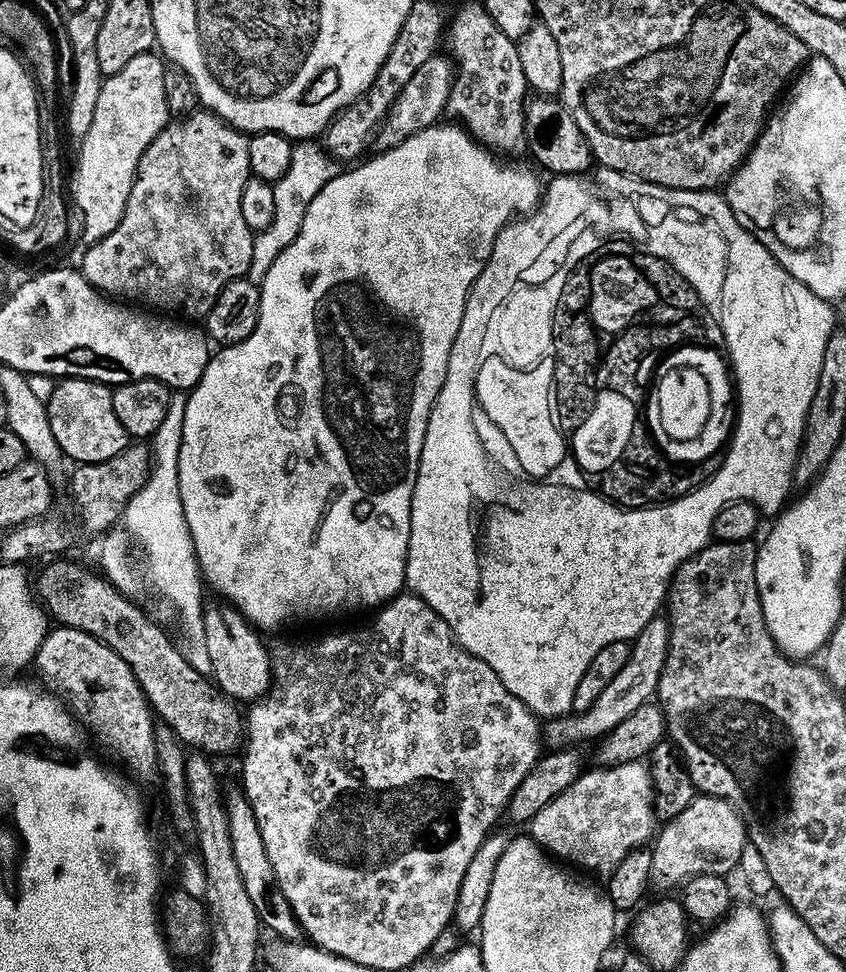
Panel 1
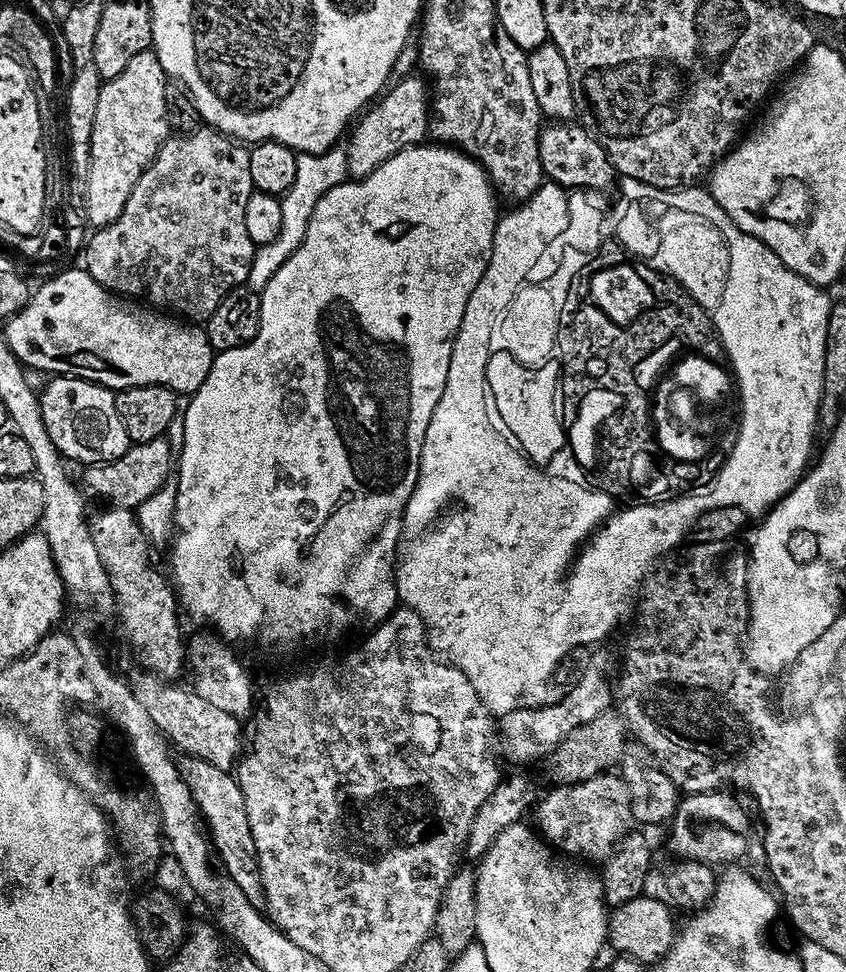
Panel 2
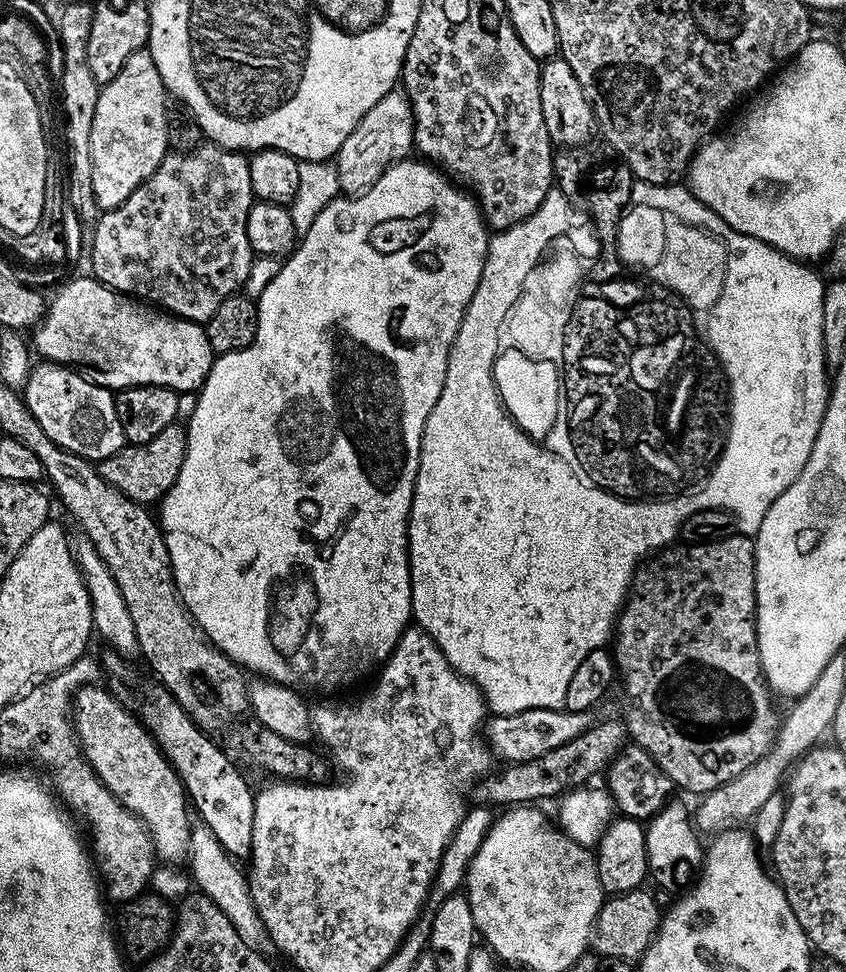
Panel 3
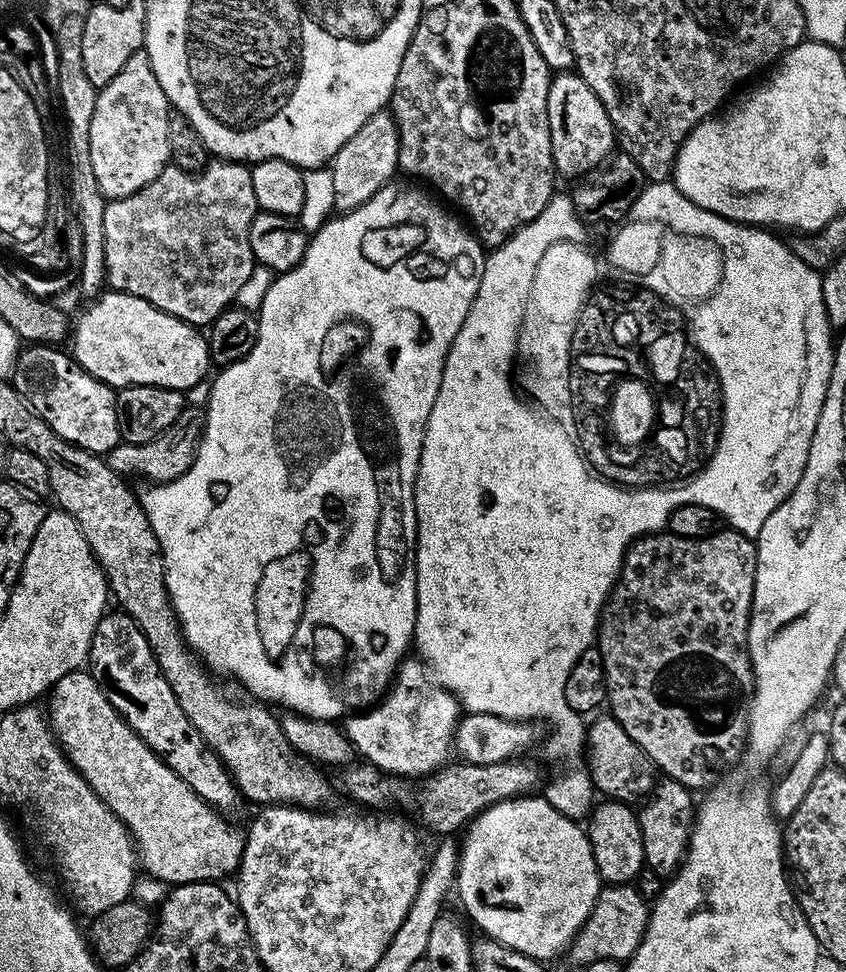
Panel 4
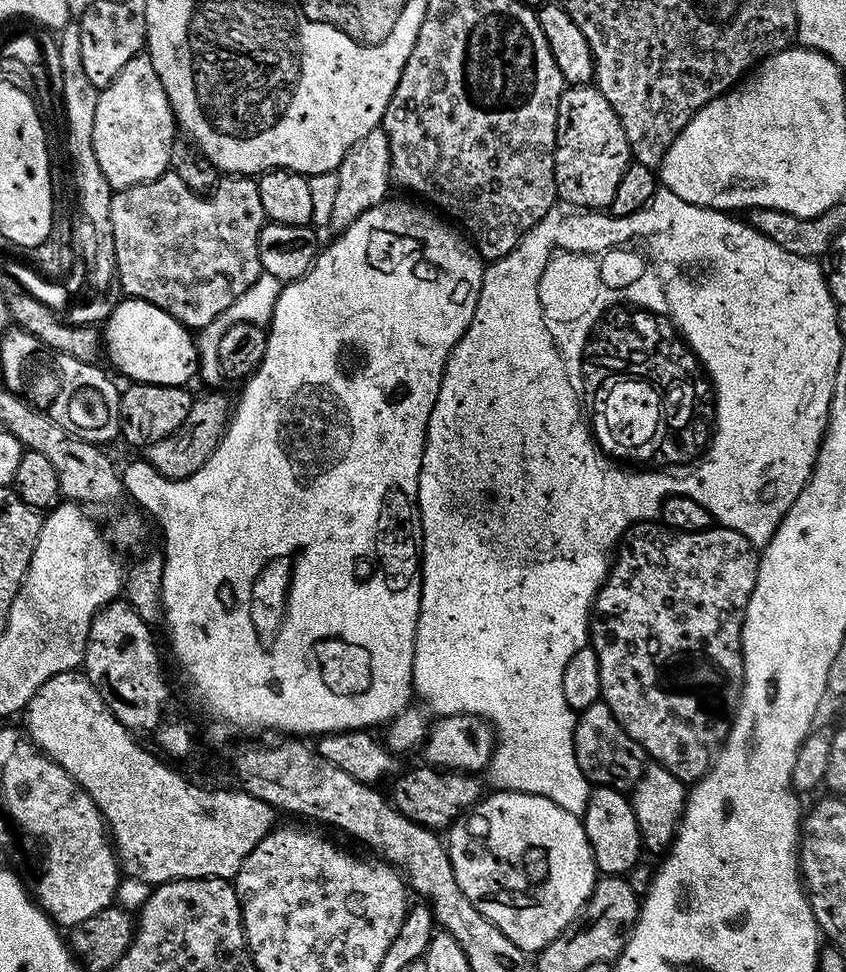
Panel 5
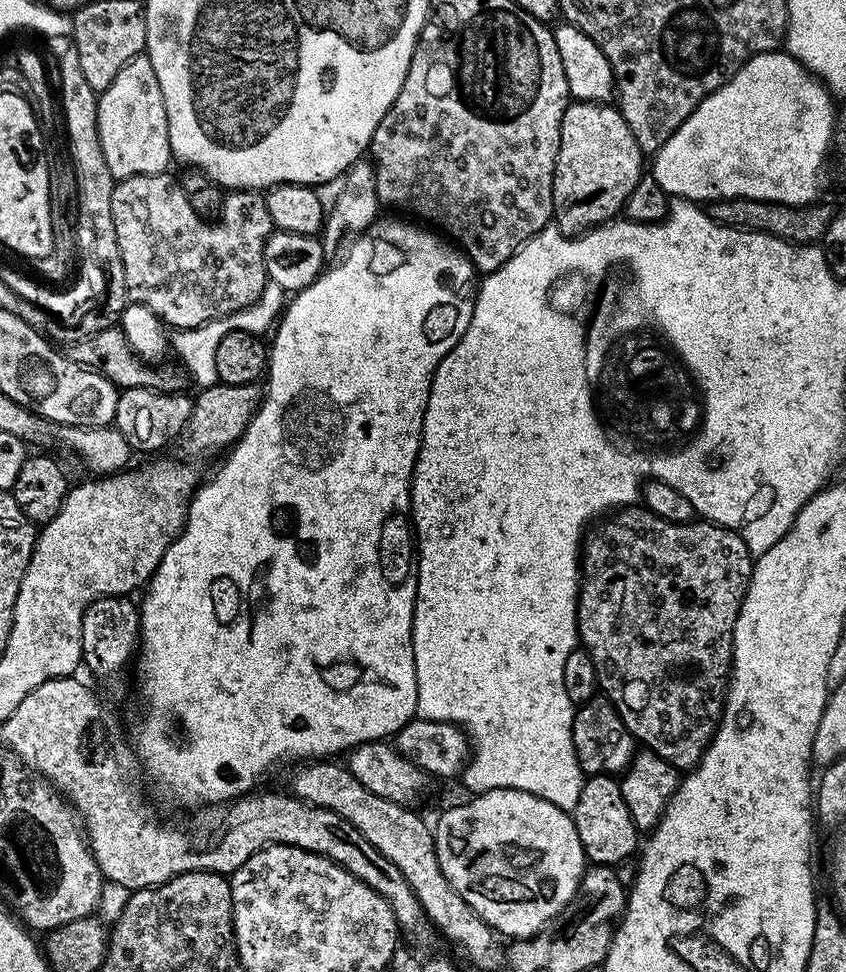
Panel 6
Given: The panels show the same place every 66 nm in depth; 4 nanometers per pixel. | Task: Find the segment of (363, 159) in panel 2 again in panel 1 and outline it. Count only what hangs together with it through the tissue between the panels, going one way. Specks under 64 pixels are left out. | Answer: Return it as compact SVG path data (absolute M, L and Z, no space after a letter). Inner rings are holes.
M437 54L431 56L422 66L418 66L417 72L410 77L410 82L402 88L402 94L394 102L394 106L388 111L388 116L383 122L374 137L374 144L377 149L393 148L406 138L418 134L424 128L430 128L445 115L452 89L452 78L454 65L447 55Z

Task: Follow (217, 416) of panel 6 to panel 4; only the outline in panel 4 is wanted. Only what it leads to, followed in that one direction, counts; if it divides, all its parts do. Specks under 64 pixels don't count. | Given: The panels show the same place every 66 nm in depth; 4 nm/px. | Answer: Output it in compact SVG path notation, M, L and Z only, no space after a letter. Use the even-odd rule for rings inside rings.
M192 406L185 407L184 413L175 420L158 438L150 438L150 442L141 444L115 444L106 454L108 465L125 478L141 476L152 484L169 484L171 480L178 479L190 466L196 457L196 448L200 445L200 433L204 430L205 417Z

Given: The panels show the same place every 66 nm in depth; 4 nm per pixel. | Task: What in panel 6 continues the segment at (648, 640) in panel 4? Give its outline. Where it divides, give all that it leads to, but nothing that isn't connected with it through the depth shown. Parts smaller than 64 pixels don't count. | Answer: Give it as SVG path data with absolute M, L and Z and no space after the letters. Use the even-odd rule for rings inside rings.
M629 506L613 511L607 518L601 519L595 527L582 541L582 575L580 593L576 599L576 634L579 643L594 662L599 691L616 707L633 740L643 745L647 751L658 754L666 762L670 762L670 766L678 770L691 770L704 757L704 751L712 741L712 733L720 725L720 715L724 713L724 697L732 671L732 635L744 595L748 592L754 553L748 549L746 542L742 542L739 531L711 522L690 524L666 522L666 518L658 518L658 514L643 506Z

